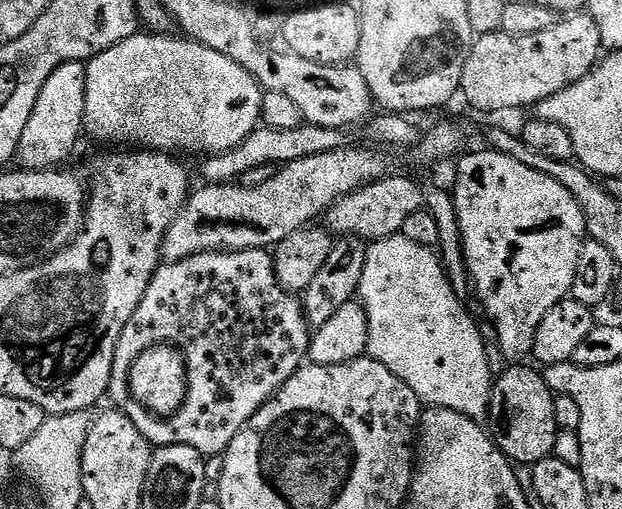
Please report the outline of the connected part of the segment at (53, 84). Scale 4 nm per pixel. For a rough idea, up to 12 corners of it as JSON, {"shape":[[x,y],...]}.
{"shape":[[86,66],[46,80],[16,149],[26,170],[55,169],[85,133]]}

